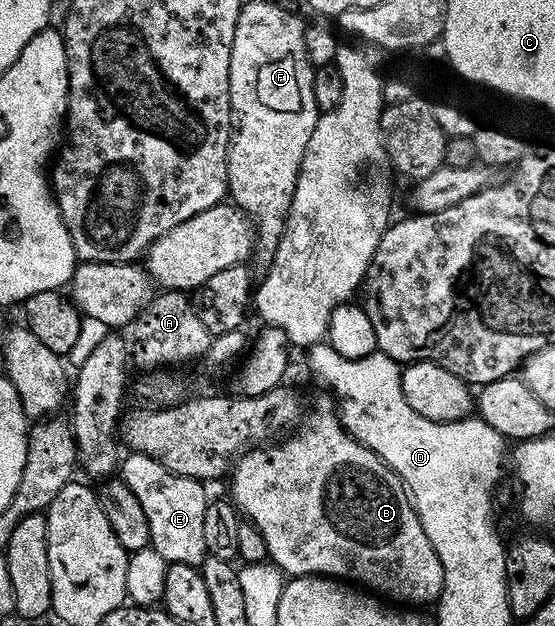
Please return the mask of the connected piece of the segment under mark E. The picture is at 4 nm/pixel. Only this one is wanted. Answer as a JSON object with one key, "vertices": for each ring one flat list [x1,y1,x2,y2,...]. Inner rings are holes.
{"vertices":[[129,452,119,462,118,477,134,491,134,499,142,503,146,511,146,523,150,523,150,545,165,563,186,563,200,566,209,556,205,544,204,522,210,495,205,482,182,475,174,475,158,459,150,455]]}

